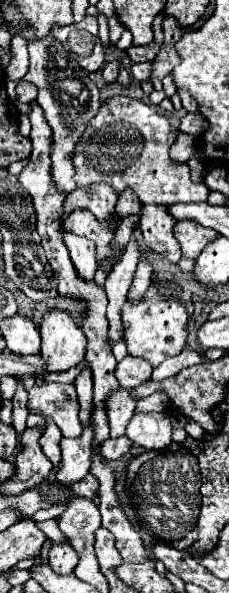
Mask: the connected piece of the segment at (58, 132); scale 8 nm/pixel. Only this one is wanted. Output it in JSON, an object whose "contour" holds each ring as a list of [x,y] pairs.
{"contour":[[[51,35],[29,43],[29,59],[31,59],[29,71],[23,79],[37,85],[39,89],[37,103],[43,107],[47,123],[53,129],[53,139],[55,139],[55,147],[51,151],[53,179],[63,191],[71,193],[75,189],[75,183],[71,181],[75,169],[69,163],[73,153],[73,143],[79,139],[89,119],[101,107],[101,95],[91,75],[85,69],[81,69],[79,63],[71,57],[71,53],[65,51],[65,47],[61,47],[61,43],[57,43],[57,39],[53,39]]]}

